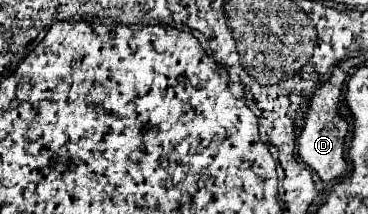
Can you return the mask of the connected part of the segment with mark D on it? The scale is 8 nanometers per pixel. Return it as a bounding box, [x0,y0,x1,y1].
[298,82,349,182]

